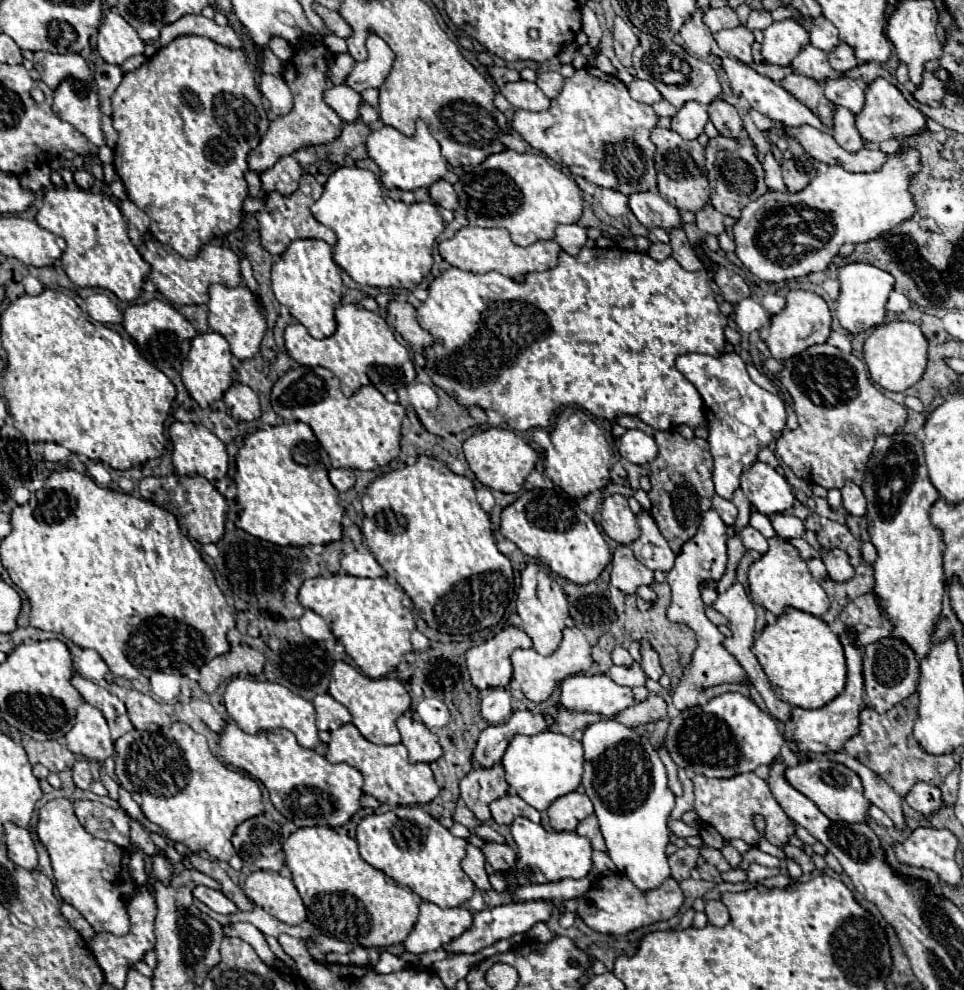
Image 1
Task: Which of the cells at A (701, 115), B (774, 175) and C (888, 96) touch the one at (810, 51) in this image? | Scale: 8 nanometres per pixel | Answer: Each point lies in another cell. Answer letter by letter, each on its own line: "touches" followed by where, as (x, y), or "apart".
A: apart
B: apart
C: apart

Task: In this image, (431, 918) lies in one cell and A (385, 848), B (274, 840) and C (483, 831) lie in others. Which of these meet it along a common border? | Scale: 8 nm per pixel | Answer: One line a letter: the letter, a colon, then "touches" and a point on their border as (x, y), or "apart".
A: touches (439, 905)
B: apart
C: apart

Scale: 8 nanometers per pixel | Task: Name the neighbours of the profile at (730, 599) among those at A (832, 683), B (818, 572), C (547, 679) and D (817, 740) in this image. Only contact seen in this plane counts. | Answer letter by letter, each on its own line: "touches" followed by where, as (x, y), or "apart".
A: touches (766, 675)
B: apart
C: apart
D: touches (790, 714)

